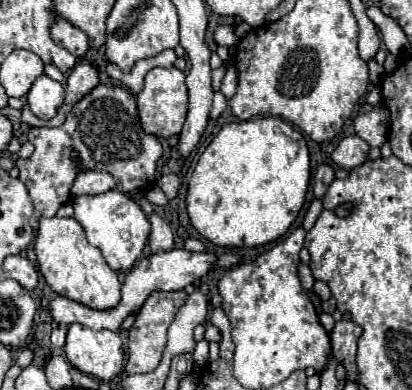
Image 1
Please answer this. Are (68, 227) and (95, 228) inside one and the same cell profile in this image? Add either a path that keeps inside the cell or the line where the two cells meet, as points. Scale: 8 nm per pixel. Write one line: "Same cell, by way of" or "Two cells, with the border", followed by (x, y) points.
Two cells, with the border (73, 216), (84, 228), (88, 241), (94, 247), (100, 249), (110, 269), (120, 274)

